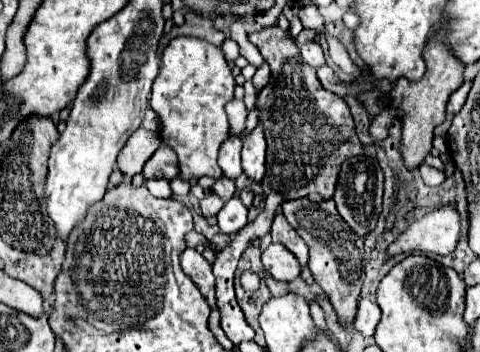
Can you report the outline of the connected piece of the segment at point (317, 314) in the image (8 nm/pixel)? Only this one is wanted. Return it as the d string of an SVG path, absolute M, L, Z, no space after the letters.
M310 303L310 313L312 313L312 319L314 319L314 323L316 323L316 327L322 331L322 333L326 333L326 335L330 335L330 331L328 331L328 327L326 327L326 321L324 321L324 311L322 311L322 307L318 305L318 303Z

